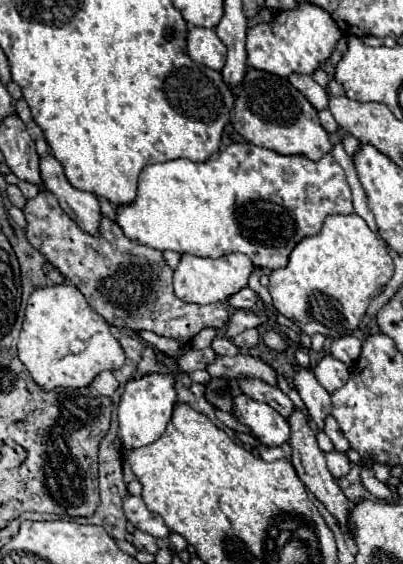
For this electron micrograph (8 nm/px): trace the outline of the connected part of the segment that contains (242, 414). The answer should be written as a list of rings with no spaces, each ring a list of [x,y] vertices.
[[[245,394],[233,398],[231,414],[237,422],[245,424],[261,444],[269,448],[281,446],[289,440],[287,420],[283,420],[283,416],[279,416],[271,406],[255,402]]]

